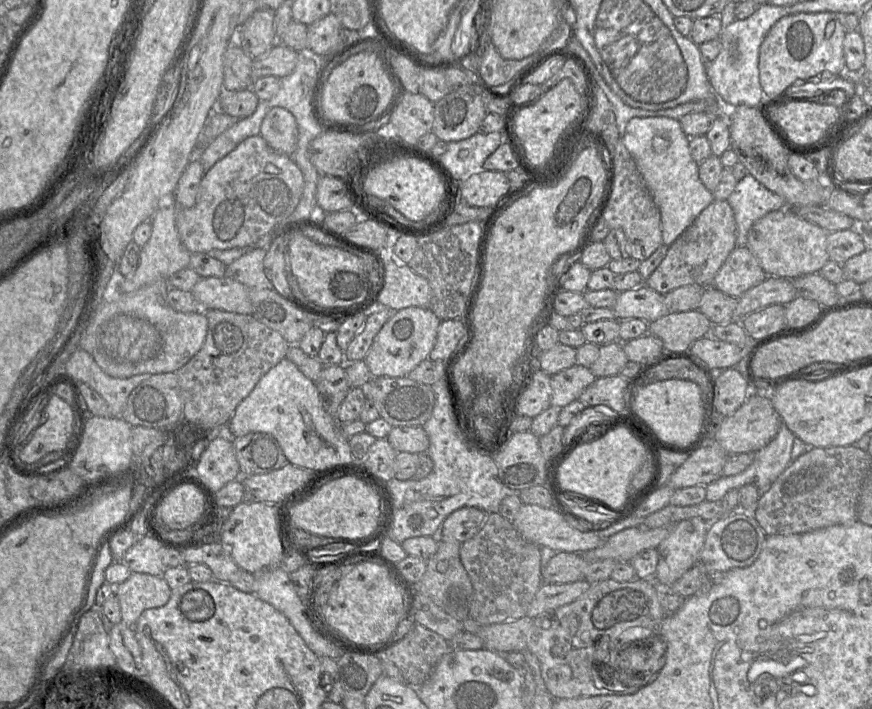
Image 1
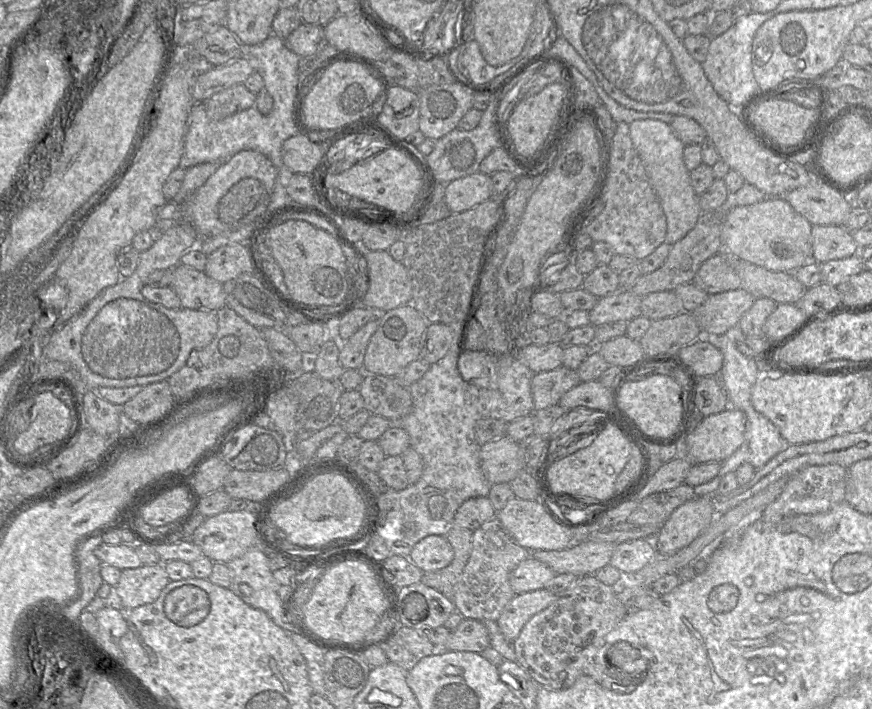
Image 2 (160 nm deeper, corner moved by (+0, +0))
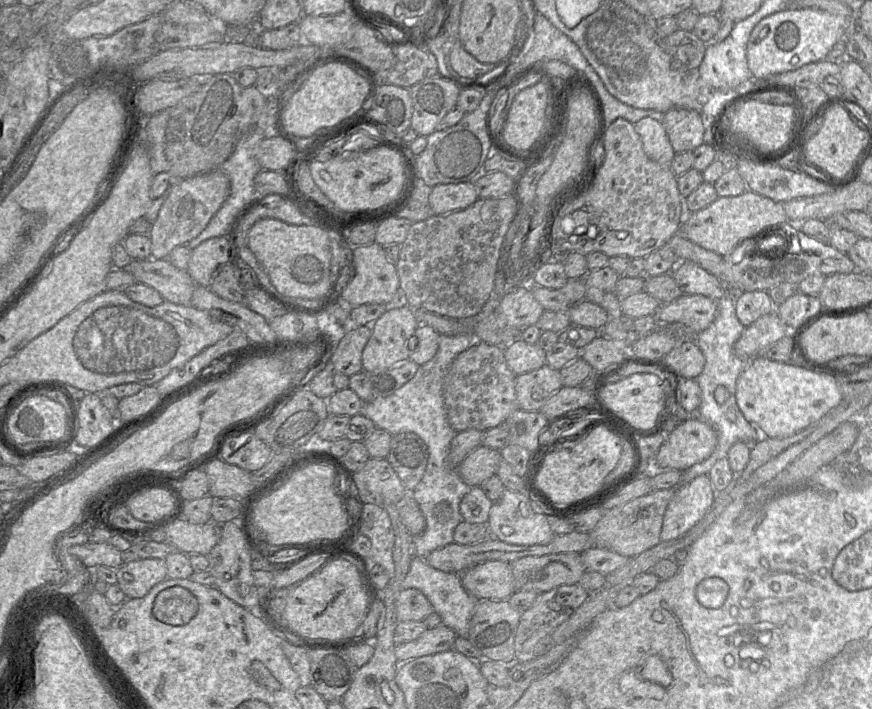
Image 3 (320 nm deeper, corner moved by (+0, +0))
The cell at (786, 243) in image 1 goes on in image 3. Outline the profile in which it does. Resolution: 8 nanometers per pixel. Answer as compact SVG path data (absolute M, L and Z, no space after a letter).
M745 191L737 196L718 197L705 208L687 212L678 233L707 250L722 256L729 255L743 240L788 221L782 203L752 191Z

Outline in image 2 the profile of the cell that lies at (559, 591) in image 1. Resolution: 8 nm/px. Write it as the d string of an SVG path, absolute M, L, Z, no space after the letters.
M544 588L516 594L496 621L500 631L514 642L524 625L557 598L557 595Z

